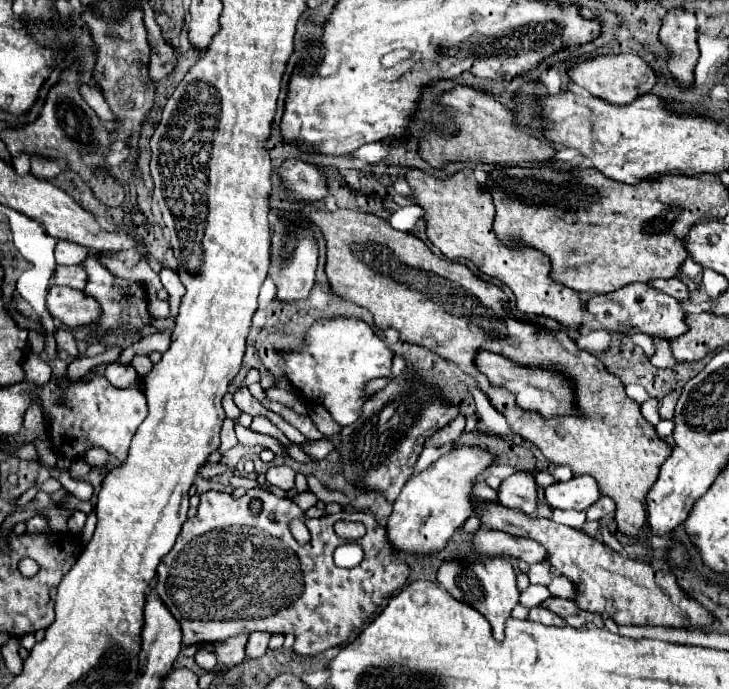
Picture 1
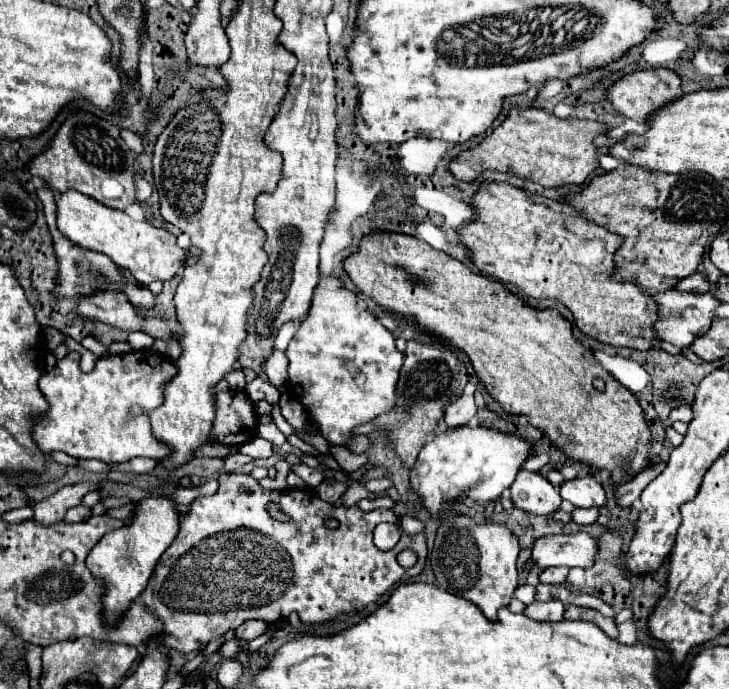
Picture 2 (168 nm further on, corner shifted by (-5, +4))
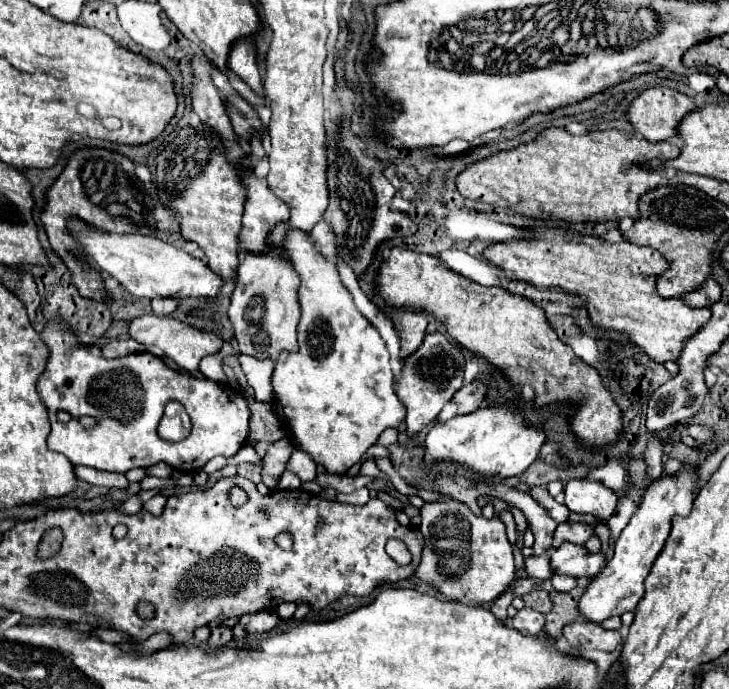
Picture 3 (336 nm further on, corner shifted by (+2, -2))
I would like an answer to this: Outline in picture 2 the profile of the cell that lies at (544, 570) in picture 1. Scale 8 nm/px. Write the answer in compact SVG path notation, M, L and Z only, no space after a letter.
M546 568L540 572L542 584L562 584L568 576L568 568Z

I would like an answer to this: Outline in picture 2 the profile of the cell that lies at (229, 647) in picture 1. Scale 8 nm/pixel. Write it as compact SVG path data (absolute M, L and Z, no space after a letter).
M248 620L244 622L242 626L238 626L236 630L236 638L238 640L246 640L246 642L252 642L254 638L258 638L260 634L266 632L266 622L264 620Z

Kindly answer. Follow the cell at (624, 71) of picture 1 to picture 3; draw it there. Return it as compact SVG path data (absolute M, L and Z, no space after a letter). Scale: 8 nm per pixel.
M649 88L637 96L629 106L629 122L635 132L643 134L649 142L665 142L677 136L679 122L697 110L697 104L671 88Z

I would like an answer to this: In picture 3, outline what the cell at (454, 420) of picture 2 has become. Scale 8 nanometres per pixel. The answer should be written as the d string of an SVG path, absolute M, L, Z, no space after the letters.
M473 380L471 384L465 384L465 386L455 394L455 400L457 400L457 404L459 404L457 414L469 414L469 412L477 410L477 408L483 404L485 394L487 394L485 382Z

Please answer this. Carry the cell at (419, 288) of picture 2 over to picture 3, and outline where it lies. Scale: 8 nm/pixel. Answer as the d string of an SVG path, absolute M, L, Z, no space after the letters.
M393 248L389 260L383 262L383 266L379 270L379 278L377 278L377 288L379 288L379 296L389 306L395 306L395 308L405 306L405 308L417 308L417 310L429 312L435 320L439 320L445 328L449 328L449 334L463 348L487 358L487 362L493 364L495 368L499 368L509 378L511 384L515 384L515 386L529 384L535 390L535 404L537 406L545 406L545 404L553 404L553 402L573 402L575 416L571 418L571 428L585 446L607 446L619 438L621 424L623 424L621 410L613 402L611 394L605 390L599 372L593 366L581 362L575 356L575 352L565 342L561 342L557 338L557 334L549 326L543 310L539 306L535 306L533 302L529 302L517 294L509 294L505 288L487 288L487 286L475 284L473 280L453 272L449 266L445 266L437 258L433 258L429 254L411 252L405 248Z

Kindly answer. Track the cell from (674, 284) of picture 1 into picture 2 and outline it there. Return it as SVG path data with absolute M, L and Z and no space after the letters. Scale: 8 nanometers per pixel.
M694 272L692 276L686 276L682 282L676 284L676 290L680 292L696 292L696 294L702 294L706 292L710 286L708 286L708 280L704 274L700 272Z

